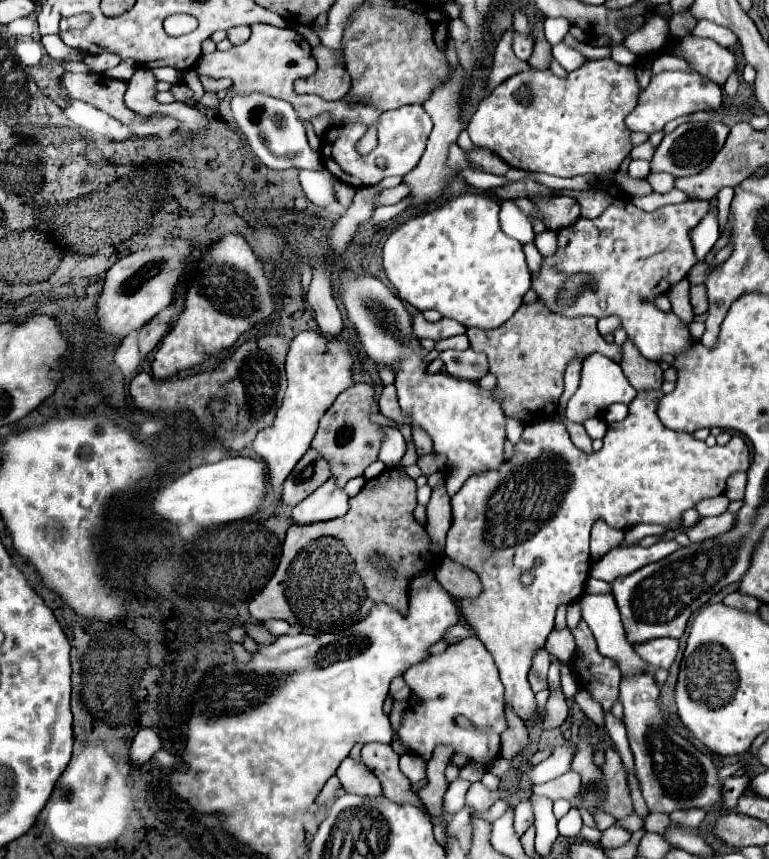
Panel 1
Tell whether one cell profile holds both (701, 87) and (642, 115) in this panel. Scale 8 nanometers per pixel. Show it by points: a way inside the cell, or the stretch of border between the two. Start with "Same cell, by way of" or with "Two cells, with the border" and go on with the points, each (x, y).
Same cell, by way of (671, 103)

